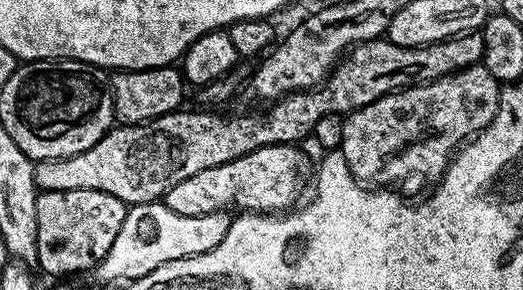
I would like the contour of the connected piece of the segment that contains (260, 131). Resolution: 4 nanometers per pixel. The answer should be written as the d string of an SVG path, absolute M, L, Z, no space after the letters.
M463 31L448 39L436 43L427 43L424 47L402 47L384 37L359 43L351 48L346 55L336 62L332 72L324 83L309 91L293 91L270 104L271 107L264 115L231 115L222 119L219 115L210 115L207 111L187 111L180 109L151 119L147 123L128 123L112 126L111 130L93 145L93 149L85 149L85 153L77 153L73 157L64 159L45 159L35 163L35 186L40 192L68 191L69 189L93 189L101 193L109 193L117 197L122 203L134 205L136 203L154 203L162 200L173 185L181 185L185 177L193 177L193 173L201 173L201 169L213 169L213 165L221 165L233 161L242 155L248 155L259 147L271 147L275 143L288 145L298 144L314 132L317 121L326 115L348 116L352 111L361 109L390 91L400 91L403 87L416 87L454 71L472 67L483 58L483 32Z

